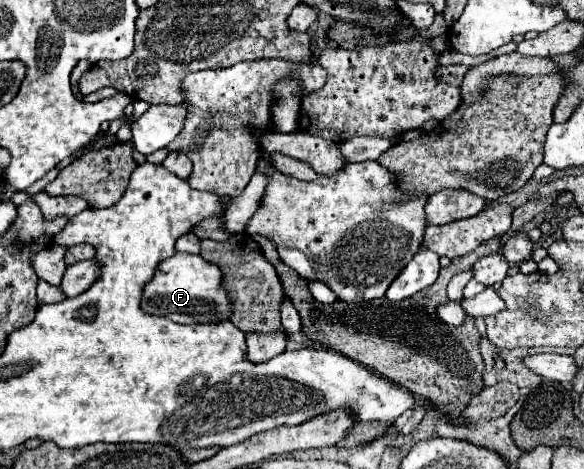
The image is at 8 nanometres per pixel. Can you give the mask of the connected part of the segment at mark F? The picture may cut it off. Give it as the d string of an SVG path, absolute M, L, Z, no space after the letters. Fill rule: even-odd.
M175 253L173 257L161 261L155 275L143 289L141 309L149 315L167 317L175 323L215 323L229 319L229 299L221 285L221 269L207 263L201 255Z

